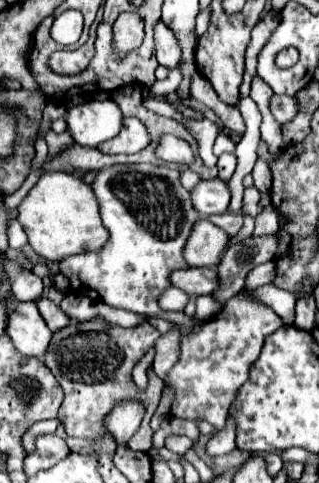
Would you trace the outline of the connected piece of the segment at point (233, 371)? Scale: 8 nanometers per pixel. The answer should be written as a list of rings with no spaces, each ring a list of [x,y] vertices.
[[[242,295],[232,297],[224,311],[214,317],[212,321],[208,321],[198,333],[182,337],[182,355],[180,361],[174,365],[174,369],[164,377],[166,383],[170,383],[176,389],[176,401],[174,401],[174,417],[182,417],[182,419],[204,419],[208,423],[212,423],[216,429],[222,429],[228,417],[228,407],[234,401],[234,395],[238,391],[238,387],[248,379],[248,369],[250,365],[258,359],[262,343],[266,339],[266,335],[274,333],[280,327],[280,317],[266,305],[260,305],[256,301],[244,299]]]

